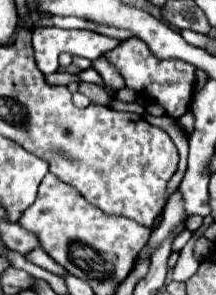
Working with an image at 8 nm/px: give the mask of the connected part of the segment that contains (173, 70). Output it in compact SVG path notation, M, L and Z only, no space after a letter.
M138 38L122 40L114 50L106 52L104 58L112 66L116 66L116 70L122 74L128 88L136 90L148 102L160 104L168 116L180 118L184 112L190 110L194 92L196 92L196 68L192 64L158 60L158 58L154 58L154 54L150 54L148 46Z

